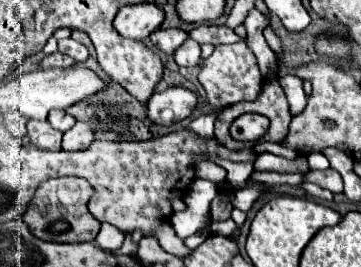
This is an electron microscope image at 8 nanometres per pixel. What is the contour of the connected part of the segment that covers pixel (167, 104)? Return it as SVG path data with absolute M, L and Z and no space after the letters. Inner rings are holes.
M170 86L162 92L154 92L146 104L148 116L152 122L170 126L192 114L198 104L198 96L182 86Z

